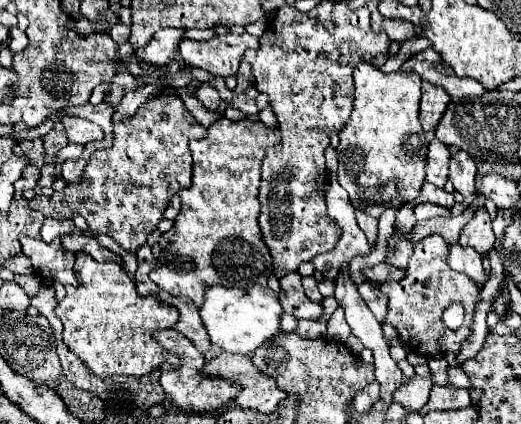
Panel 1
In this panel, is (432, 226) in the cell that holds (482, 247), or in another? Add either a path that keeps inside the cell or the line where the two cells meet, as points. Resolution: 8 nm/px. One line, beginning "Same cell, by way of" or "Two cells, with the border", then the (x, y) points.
Two cells, with the border (458, 243), (459, 235), (462, 231), (462, 228), (464, 228), (464, 226), (473, 218), (475, 209), (477, 207)

